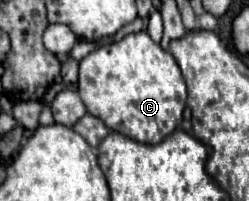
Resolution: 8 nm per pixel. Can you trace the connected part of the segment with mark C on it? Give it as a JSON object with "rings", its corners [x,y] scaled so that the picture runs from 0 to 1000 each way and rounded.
{"rings":[[[586,159],[514,169],[482,209],[402,229],[369,249],[345,289],[321,299],[321,388],[313,388],[313,468],[345,527],[345,547],[402,587],[450,657],[482,657],[546,706],[635,716],[675,667],[691,667],[723,607],[747,517],[747,418],[723,368],[723,338],[683,259],[659,259],[643,219],[610,209]]]}

